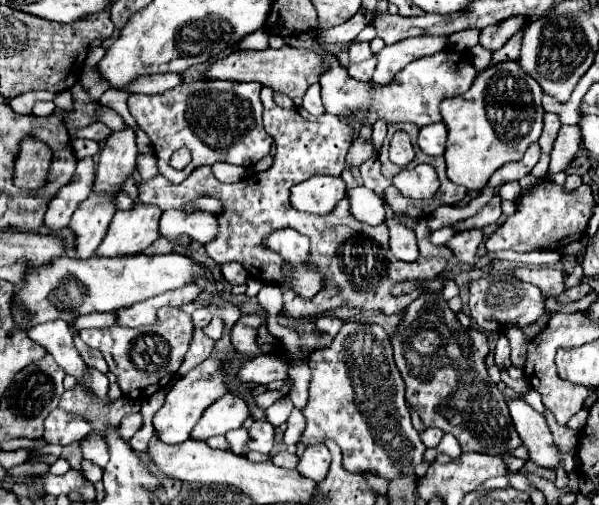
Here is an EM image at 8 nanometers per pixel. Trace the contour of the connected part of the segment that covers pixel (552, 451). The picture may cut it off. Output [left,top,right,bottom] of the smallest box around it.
[508,399,578,473]

